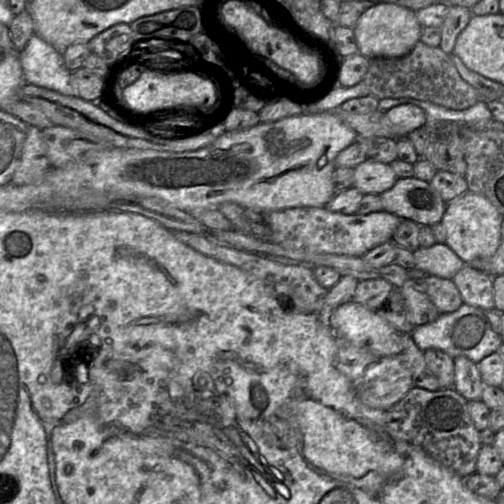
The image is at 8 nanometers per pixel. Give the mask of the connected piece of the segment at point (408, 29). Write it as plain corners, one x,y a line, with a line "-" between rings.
380,2
367,8
353,27
358,52
368,58
398,58
420,41
422,26
415,11
394,3

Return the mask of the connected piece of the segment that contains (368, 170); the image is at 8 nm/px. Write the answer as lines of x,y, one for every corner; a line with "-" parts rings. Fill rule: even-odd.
365,161
354,168
353,187
363,194
381,195
392,188
397,180
389,164

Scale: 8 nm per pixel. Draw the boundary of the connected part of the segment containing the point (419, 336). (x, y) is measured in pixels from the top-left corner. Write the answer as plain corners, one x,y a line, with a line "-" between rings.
464,303
454,312
440,314
435,321
416,326
411,336
423,352
428,349
438,349
452,358
465,356
475,363
498,351
503,344
500,334
500,312

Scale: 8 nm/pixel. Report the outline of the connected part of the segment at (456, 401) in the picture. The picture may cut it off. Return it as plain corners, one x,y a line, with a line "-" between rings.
414,387
386,410
386,431
397,440
419,447
443,466
466,478
476,472
477,458
482,447
481,431
474,426
468,402
453,387
437,391

